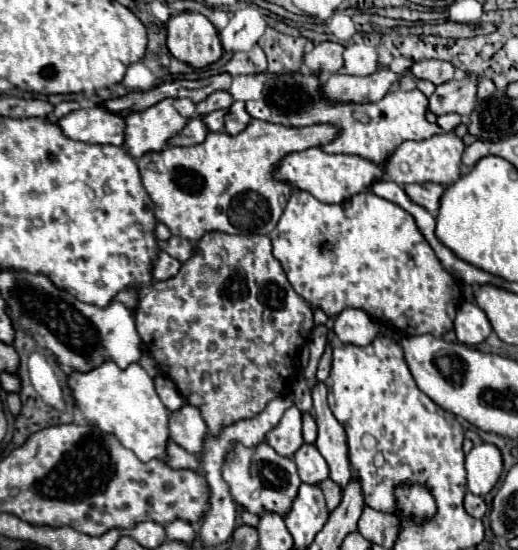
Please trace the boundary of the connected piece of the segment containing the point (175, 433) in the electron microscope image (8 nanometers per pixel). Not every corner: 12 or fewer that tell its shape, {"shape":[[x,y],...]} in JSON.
{"shape":[[197,408],[169,412],[169,438],[201,454],[207,426]]}

